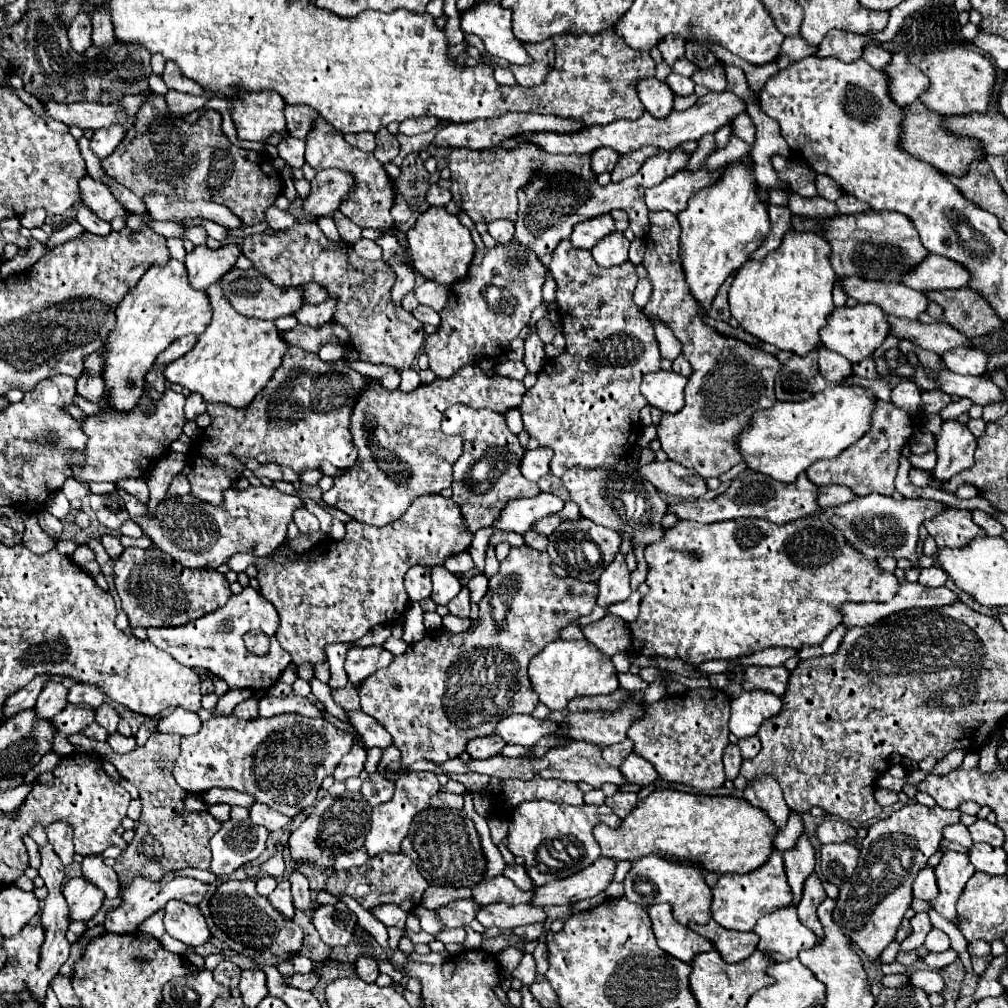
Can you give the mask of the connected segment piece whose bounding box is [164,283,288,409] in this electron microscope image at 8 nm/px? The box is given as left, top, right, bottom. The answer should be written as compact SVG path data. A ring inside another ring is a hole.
M210 285L206 295L212 307L212 321L198 337L198 343L190 353L166 365L164 379L172 385L200 393L206 403L226 403L246 409L272 379L274 371L282 365L282 355L286 353L288 345L282 341L274 321L258 321L234 313L230 303L222 297L220 285Z

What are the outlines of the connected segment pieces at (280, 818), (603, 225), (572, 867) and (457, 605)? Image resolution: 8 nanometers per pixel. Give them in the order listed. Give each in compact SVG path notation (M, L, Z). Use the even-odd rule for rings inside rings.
M254 803L254 805L250 807L250 819L252 819L256 825L266 827L268 831L282 829L282 827L286 827L286 825L292 821L290 817L286 817L286 815L274 811L274 809L270 809L270 807L262 805L262 803Z
M602 215L602 217L594 217L590 221L582 221L574 227L572 235L570 235L570 243L576 249L592 249L602 237L610 235L614 229L614 219L610 215Z
M528 801L518 805L510 815L508 825L508 849L510 853L524 857L524 867L534 885L544 885L562 877L570 877L600 857L598 843L594 841L594 825L620 825L620 817L606 805L556 805L552 801Z
M468 587L460 589L460 593L448 603L448 609L452 615L468 617L468 613L470 613L470 591L468 591Z

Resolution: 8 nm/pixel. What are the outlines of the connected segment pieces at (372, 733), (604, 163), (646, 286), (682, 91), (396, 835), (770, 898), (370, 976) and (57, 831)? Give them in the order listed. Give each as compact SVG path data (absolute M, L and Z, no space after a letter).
M346 711L352 727L356 727L356 731L362 735L366 747L380 747L386 749L392 745L392 737L386 729L382 729L382 725L378 725L378 721L374 721L374 717L362 713L362 711Z
M600 147L600 149L594 149L594 153L590 153L590 167L592 167L592 173L594 175L600 175L604 171L612 171L616 161L618 161L618 153L614 153L614 149L606 149L606 147Z
M640 279L638 285L636 285L636 291L634 291L634 301L640 307L646 307L646 303L650 301L650 295L652 295L652 283L650 283L650 279Z
M670 73L666 83L670 85L670 89L676 95L690 95L690 93L694 93L694 81L690 77L682 77L678 73Z
M408 771L408 773L400 775L396 779L394 797L388 803L382 803L372 811L372 827L366 833L366 841L364 841L364 849L366 849L368 857L376 857L380 853L400 853L400 843L408 835L414 815L428 807L430 797L434 793L438 793L438 789L440 789L440 783L434 773Z
M774 849L762 867L746 875L720 875L718 883L712 889L710 913L712 913L712 919L726 929L752 931L760 917L774 913L786 905L790 905L790 887L786 885L782 853Z
M370 955L360 957L360 959L356 961L356 973L358 973L358 977L360 977L362 981L366 981L366 983L374 983L376 977L380 975L378 965L376 965L376 961L374 961Z
M56 821L56 823L46 827L46 835L48 835L48 841L54 845L54 851L58 853L62 863L70 865L72 863L72 855L74 855L72 827L68 823L64 823L64 821Z

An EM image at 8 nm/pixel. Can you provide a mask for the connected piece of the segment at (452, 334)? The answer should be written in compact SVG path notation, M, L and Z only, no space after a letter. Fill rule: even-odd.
M516 239L506 245L498 243L492 249L476 249L468 269L468 281L464 279L450 287L450 297L440 311L442 325L436 333L428 335L424 345L436 377L452 377L462 365L478 363L484 357L502 357L510 341L530 321L530 313L542 305L546 271L544 263L532 251L524 251ZM486 287L502 289L500 297L494 297Z

